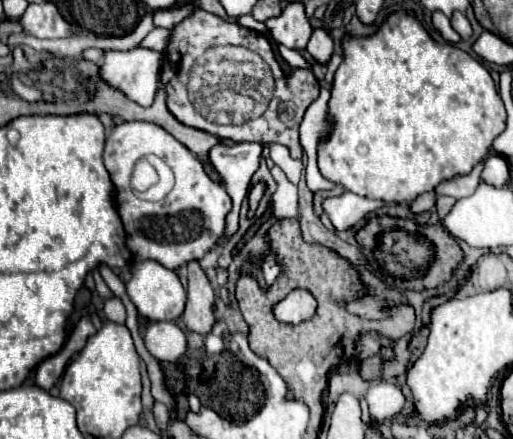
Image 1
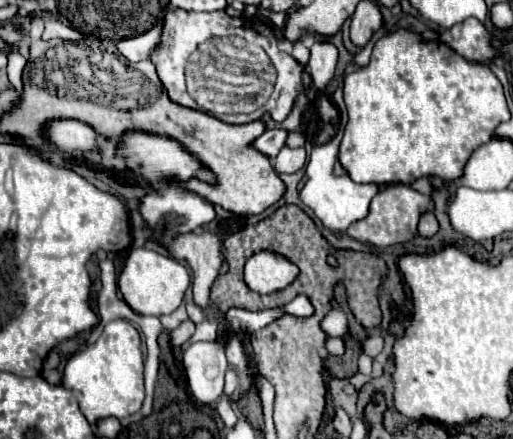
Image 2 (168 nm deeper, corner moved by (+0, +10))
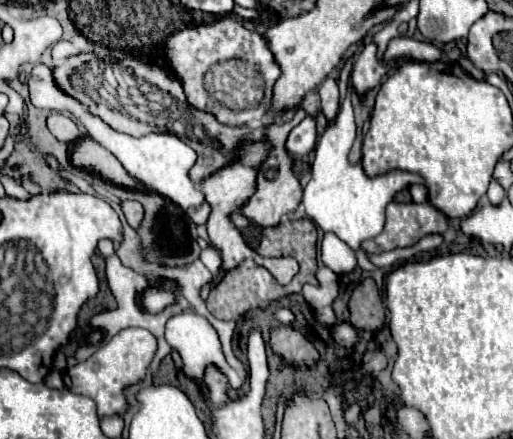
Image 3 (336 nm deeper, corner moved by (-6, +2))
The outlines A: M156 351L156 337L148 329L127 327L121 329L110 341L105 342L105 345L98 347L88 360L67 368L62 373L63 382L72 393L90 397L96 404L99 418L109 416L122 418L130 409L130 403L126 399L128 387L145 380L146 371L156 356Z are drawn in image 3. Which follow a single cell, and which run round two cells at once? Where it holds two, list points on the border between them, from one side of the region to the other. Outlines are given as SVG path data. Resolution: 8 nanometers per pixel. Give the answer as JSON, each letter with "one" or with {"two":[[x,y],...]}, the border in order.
{"A":"one"}

